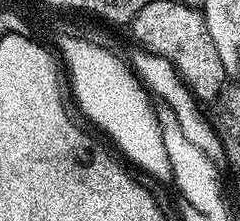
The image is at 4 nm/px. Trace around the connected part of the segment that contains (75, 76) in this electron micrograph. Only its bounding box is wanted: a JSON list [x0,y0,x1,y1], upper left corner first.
[60,34,172,178]

